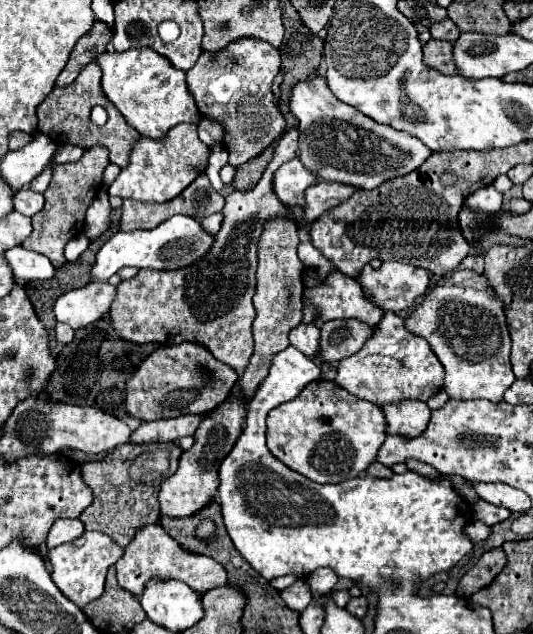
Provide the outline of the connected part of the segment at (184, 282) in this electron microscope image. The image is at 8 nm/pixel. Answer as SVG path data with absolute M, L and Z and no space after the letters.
M290 129L278 143L272 161L252 191L234 191L226 197L224 221L216 243L206 257L180 271L140 269L136 277L116 285L110 317L116 331L134 343L198 343L218 361L244 375L252 351L252 321L256 317L252 295L256 287L256 243L262 223L282 211L282 201L272 193L272 175L288 159L298 157L298 131Z

